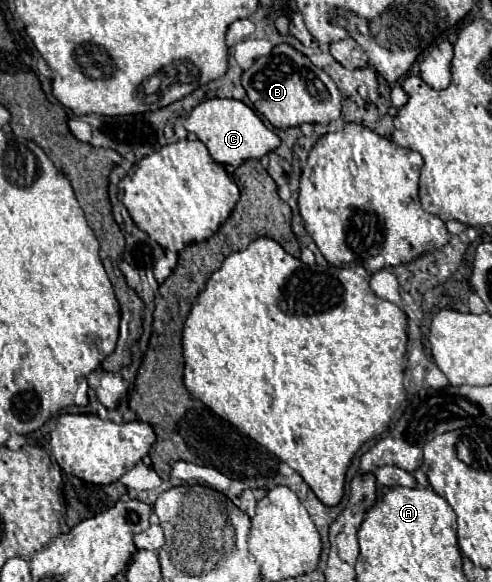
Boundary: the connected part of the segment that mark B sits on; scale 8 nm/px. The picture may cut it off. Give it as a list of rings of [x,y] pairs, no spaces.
[[[288,44],[274,46],[268,56],[260,56],[252,68],[242,74],[242,88],[252,106],[278,130],[300,126],[304,122],[328,124],[340,118],[342,94],[332,78]]]

